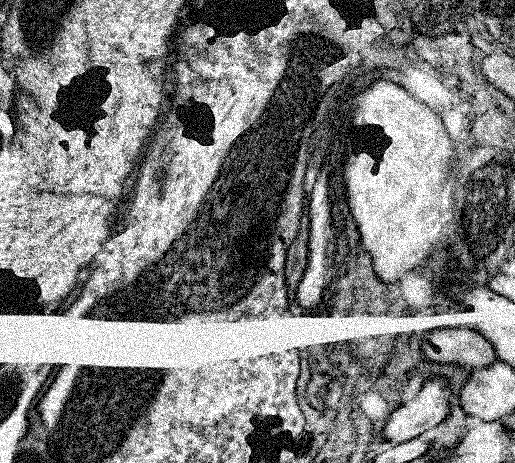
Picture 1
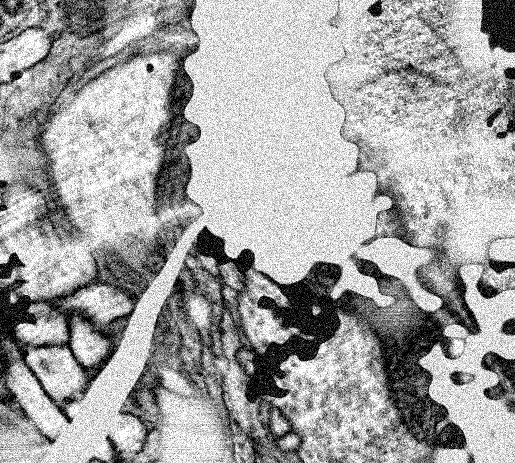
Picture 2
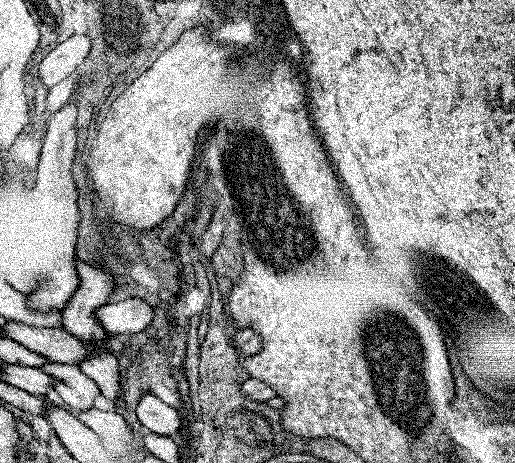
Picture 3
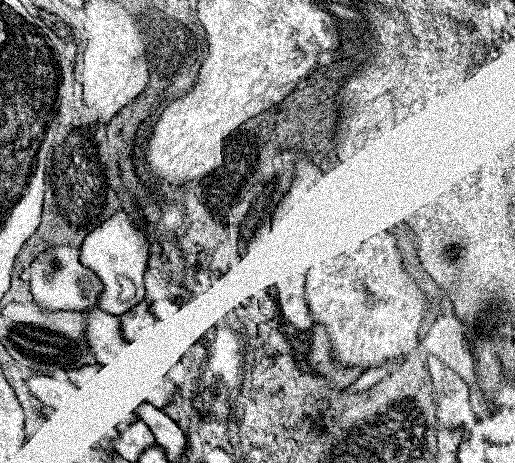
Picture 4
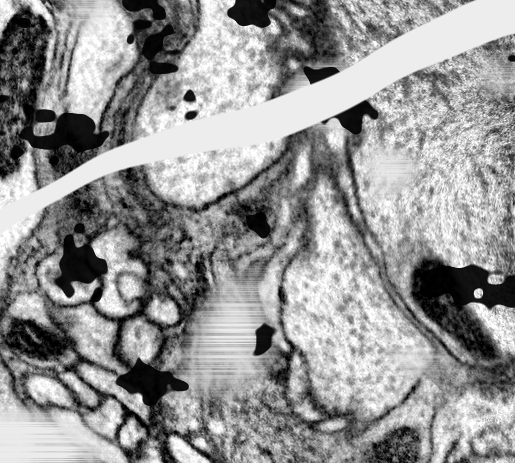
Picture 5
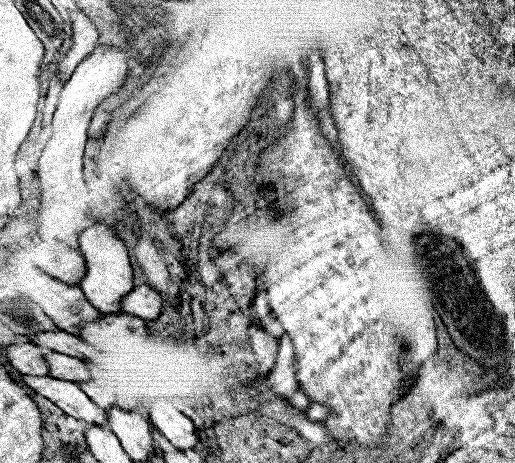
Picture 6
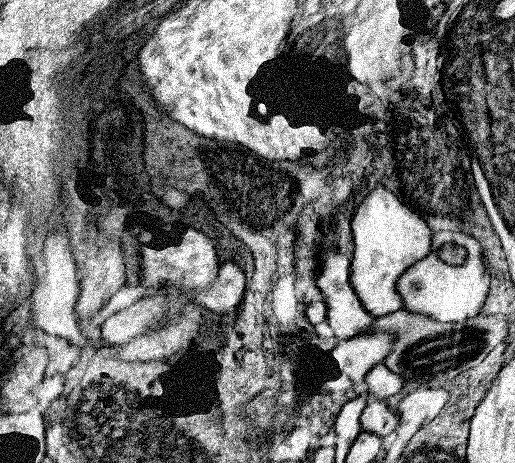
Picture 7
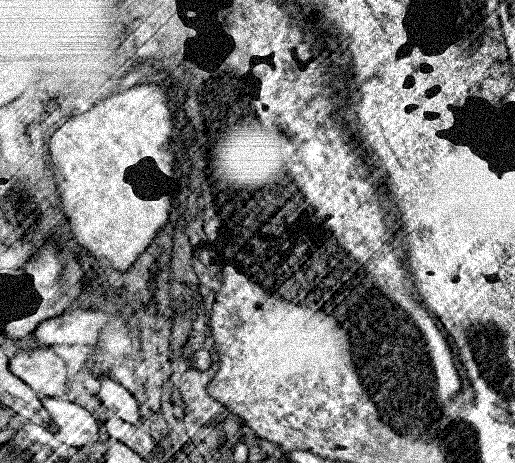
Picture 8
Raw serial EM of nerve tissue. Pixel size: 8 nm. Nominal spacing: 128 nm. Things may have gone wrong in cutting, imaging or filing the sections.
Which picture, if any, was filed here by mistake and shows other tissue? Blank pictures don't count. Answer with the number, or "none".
none

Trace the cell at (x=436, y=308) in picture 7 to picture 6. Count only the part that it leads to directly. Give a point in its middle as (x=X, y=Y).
(x=61, y=263)

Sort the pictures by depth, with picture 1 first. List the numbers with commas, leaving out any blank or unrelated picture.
1, 8, 2, 3, 6, 5, 4, 7

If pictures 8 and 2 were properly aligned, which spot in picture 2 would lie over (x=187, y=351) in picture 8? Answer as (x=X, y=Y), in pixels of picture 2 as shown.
(x=216, y=350)

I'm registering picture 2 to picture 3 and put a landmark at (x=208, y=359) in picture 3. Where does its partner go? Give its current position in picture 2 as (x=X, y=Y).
(x=236, y=366)

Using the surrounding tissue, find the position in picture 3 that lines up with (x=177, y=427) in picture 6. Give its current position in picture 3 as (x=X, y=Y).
(x=175, y=424)

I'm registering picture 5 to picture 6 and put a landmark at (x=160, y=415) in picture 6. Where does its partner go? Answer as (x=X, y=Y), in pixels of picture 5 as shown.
(x=161, y=439)

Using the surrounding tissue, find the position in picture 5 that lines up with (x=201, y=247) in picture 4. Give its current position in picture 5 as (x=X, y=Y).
(x=218, y=248)

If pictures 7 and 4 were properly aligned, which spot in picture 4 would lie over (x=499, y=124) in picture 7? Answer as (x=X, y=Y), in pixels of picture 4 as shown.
(x=11, y=144)

